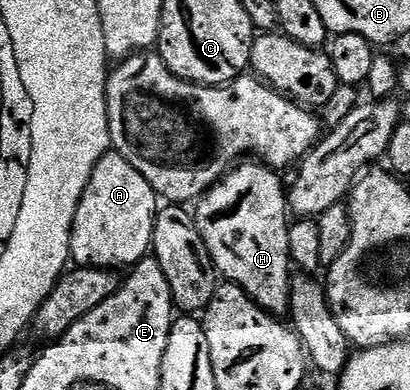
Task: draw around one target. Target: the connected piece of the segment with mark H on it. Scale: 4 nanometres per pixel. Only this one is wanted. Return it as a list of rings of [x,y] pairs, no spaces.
[[[241,161],[195,203],[203,241],[222,280],[242,287],[258,305],[278,317],[289,315],[289,225],[291,203],[276,170],[260,161]]]

